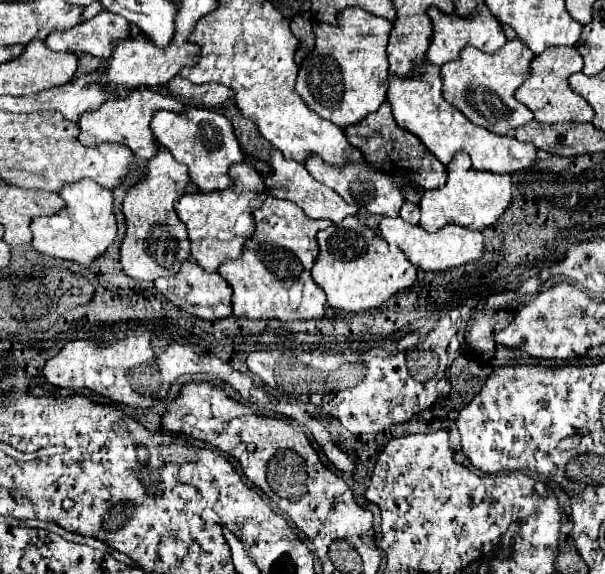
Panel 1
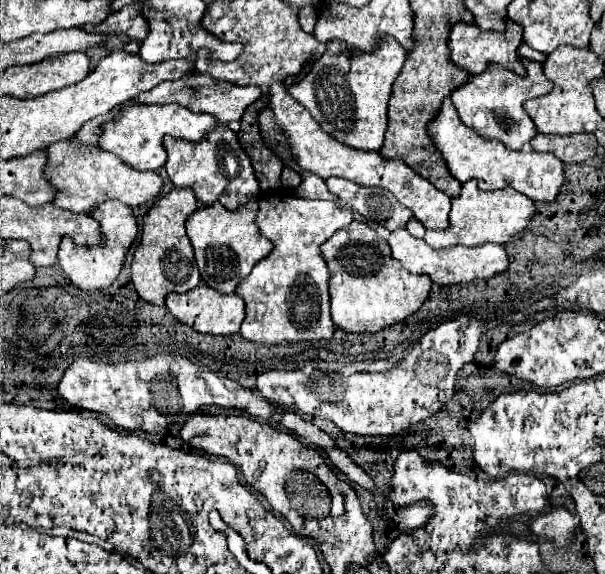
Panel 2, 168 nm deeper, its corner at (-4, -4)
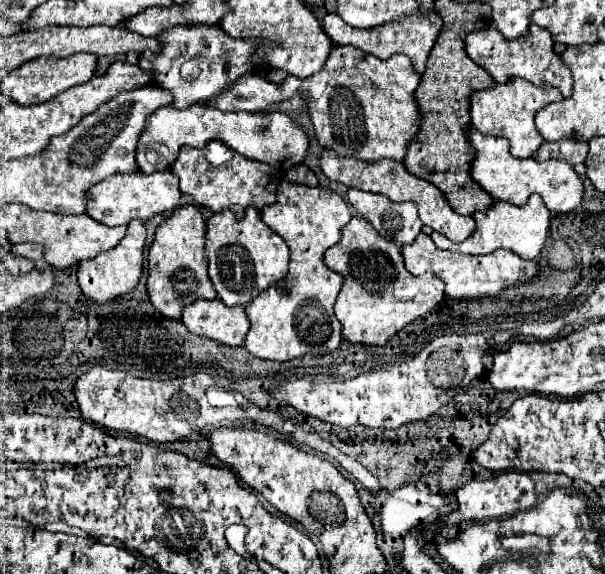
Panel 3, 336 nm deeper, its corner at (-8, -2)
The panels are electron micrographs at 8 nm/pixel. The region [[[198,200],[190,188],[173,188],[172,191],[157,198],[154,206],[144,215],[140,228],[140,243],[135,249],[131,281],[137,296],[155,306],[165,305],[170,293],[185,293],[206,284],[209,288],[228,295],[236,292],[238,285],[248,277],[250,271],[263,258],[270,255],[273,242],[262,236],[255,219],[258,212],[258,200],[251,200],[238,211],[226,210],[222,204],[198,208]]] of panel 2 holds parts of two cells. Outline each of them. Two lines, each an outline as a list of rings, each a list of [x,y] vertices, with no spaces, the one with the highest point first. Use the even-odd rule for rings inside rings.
[[[173,188],[157,198],[154,206],[144,215],[140,228],[140,243],[135,249],[131,281],[137,296],[155,306],[165,305],[170,293],[185,293],[200,286],[200,271],[194,257],[192,243],[187,236],[185,222],[198,208],[198,200],[190,188]]]
[[[251,200],[238,211],[226,210],[222,204],[197,208],[185,222],[187,236],[192,243],[196,264],[203,284],[216,292],[228,295],[236,292],[238,285],[263,258],[270,255],[273,242],[262,236],[255,219],[258,200]]]

